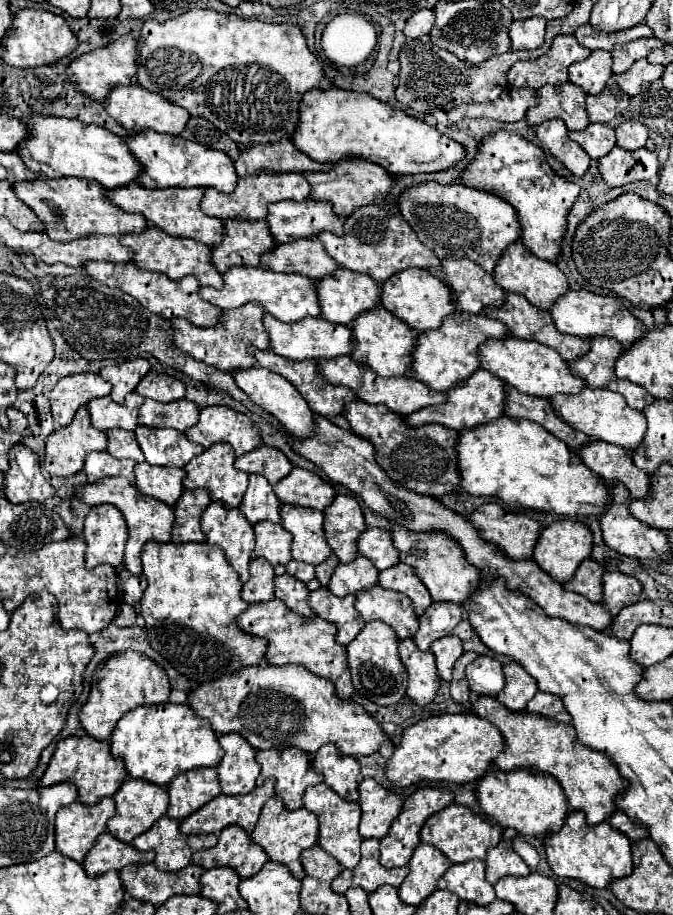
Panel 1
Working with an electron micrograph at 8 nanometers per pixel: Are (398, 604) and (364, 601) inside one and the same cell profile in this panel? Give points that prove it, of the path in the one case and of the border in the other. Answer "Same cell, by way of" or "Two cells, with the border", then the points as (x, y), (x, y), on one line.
Same cell, by way of (381, 610)

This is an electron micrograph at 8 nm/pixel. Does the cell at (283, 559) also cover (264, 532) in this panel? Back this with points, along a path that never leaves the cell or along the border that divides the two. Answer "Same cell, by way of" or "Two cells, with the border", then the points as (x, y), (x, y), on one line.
Same cell, by way of (280, 555)

